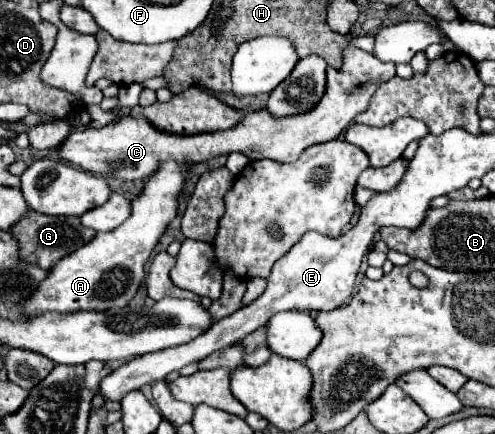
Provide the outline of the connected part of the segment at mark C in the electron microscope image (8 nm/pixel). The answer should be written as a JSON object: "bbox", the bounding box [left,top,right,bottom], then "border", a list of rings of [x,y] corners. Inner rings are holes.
{"bbox":[57,46,395,182],"border":[[[355,46],[345,48],[343,52],[343,66],[339,70],[327,68],[327,84],[323,98],[303,114],[293,116],[271,116],[267,110],[259,110],[247,114],[237,126],[221,132],[211,134],[195,134],[195,136],[163,136],[163,132],[155,132],[151,124],[143,118],[121,116],[119,120],[107,126],[87,126],[87,128],[73,128],[71,136],[57,146],[59,158],[81,166],[91,174],[111,176],[119,182],[125,180],[141,180],[155,172],[161,160],[191,160],[203,162],[211,156],[241,152],[251,160],[271,158],[277,162],[291,162],[297,160],[303,148],[309,148],[317,142],[329,142],[341,136],[357,114],[367,110],[367,104],[375,92],[375,88],[395,76],[395,64],[381,62],[375,54],[359,50]]]}

